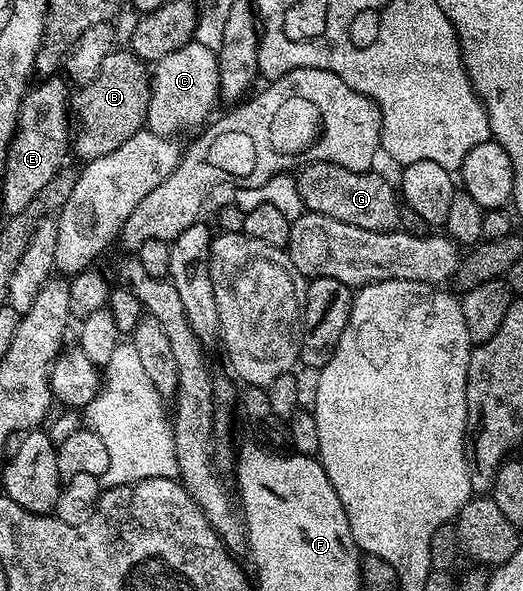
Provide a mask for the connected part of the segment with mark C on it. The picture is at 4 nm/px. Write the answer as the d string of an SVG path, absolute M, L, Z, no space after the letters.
M195 40L178 48L178 52L170 52L170 56L162 56L162 60L154 64L150 77L152 95L146 126L164 138L180 136L176 134L183 130L195 131L203 127L206 122L204 117L211 112L212 105L220 98L217 51L203 47Z

